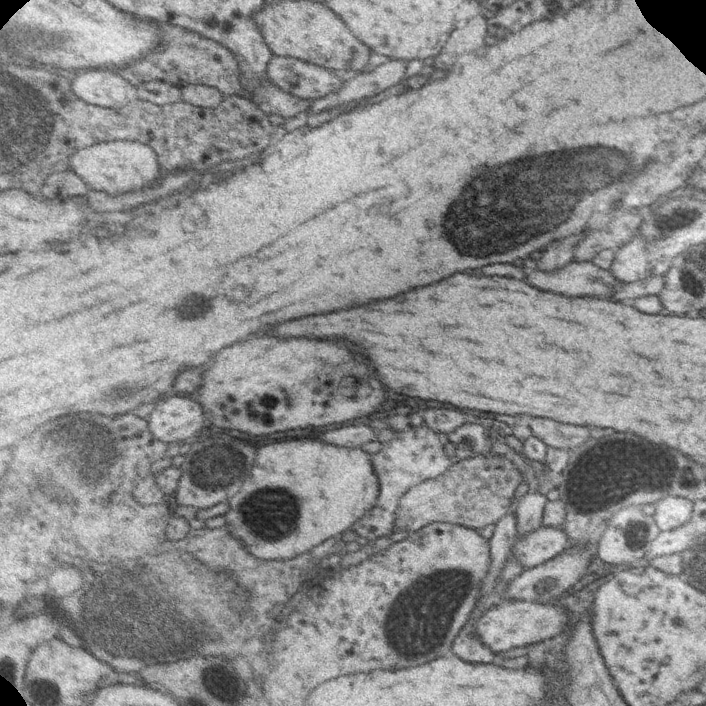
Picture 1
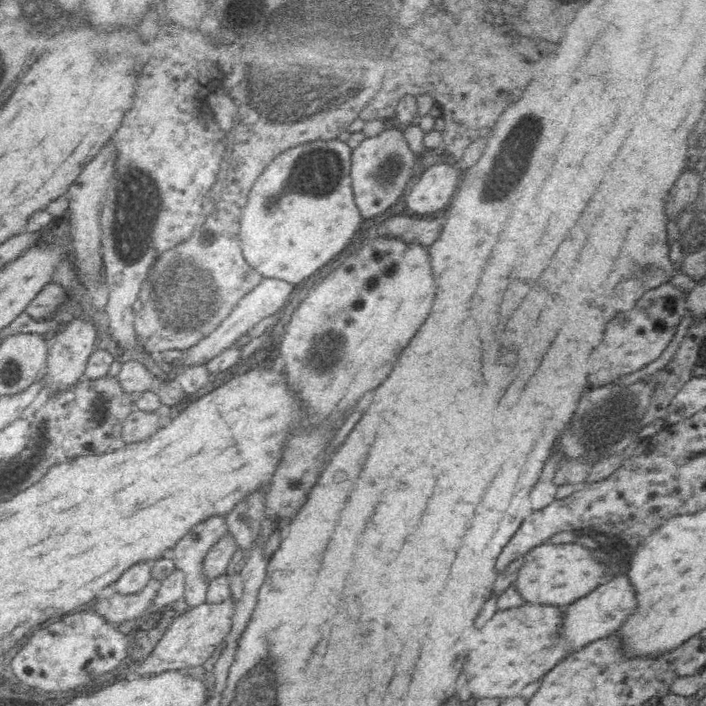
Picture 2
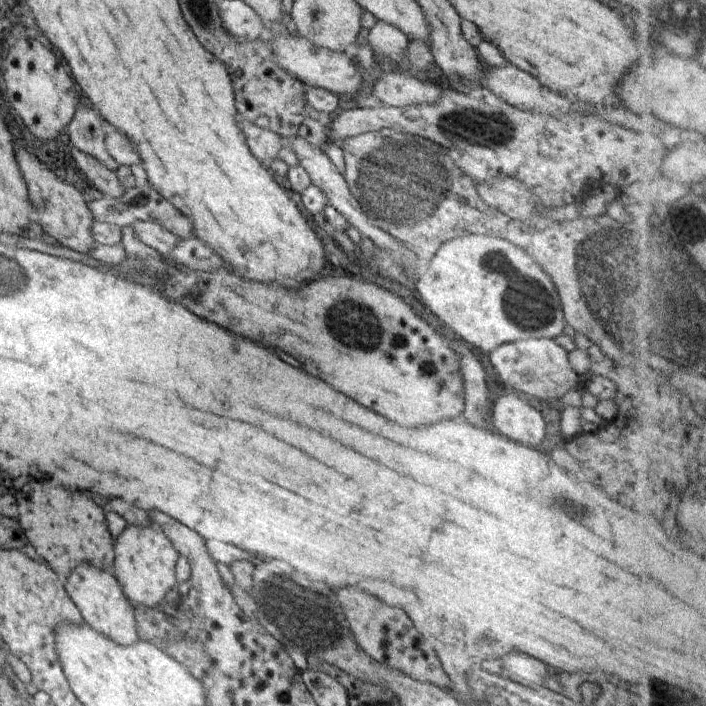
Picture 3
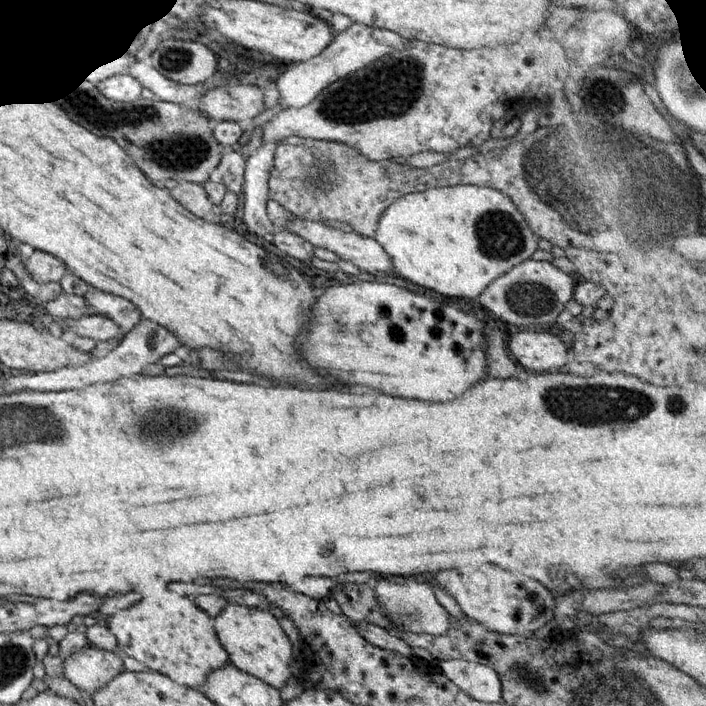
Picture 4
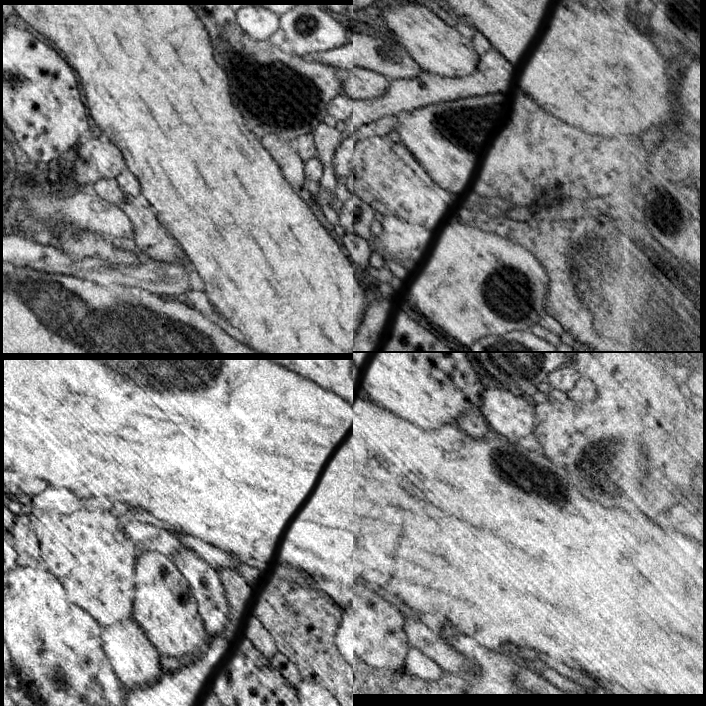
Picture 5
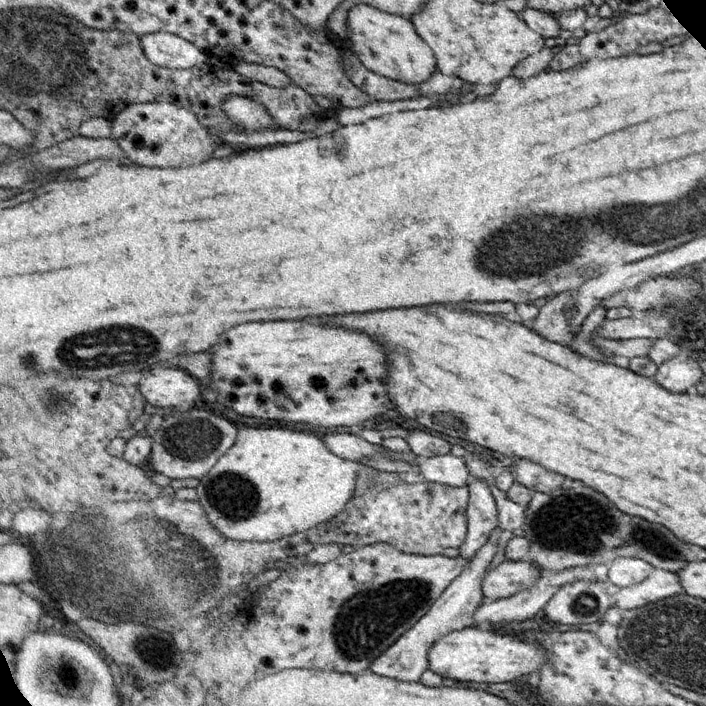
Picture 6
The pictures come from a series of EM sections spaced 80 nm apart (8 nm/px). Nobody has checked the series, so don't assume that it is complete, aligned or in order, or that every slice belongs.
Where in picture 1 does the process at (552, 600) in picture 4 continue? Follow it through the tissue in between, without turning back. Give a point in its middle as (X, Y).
(121, 165)

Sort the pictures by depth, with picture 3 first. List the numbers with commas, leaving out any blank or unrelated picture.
3, 2, 4, 6, 5, 1

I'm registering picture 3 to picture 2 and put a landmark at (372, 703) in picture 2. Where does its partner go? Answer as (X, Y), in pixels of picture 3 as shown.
(5, 394)

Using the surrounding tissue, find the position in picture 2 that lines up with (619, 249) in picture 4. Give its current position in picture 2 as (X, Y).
(384, 69)

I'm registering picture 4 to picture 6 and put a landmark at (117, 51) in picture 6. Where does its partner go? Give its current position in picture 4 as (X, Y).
(529, 694)

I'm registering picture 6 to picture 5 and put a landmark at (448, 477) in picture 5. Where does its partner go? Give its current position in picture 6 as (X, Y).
(181, 298)

